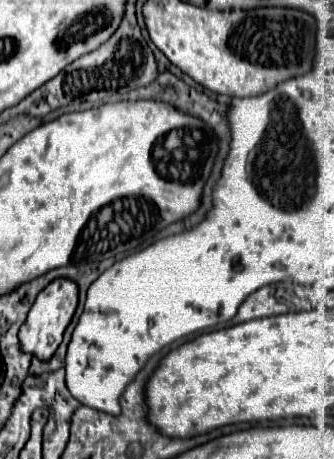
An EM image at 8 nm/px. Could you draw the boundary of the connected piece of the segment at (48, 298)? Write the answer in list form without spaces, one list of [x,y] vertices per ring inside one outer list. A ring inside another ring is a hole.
[[[70,278],[52,280],[38,294],[36,302],[32,304],[32,308],[28,312],[28,320],[26,320],[24,328],[20,328],[20,342],[22,342],[24,352],[30,352],[30,354],[38,356],[40,360],[48,360],[56,352],[56,348],[60,346],[62,334],[74,316],[76,304],[78,304],[78,284]]]

